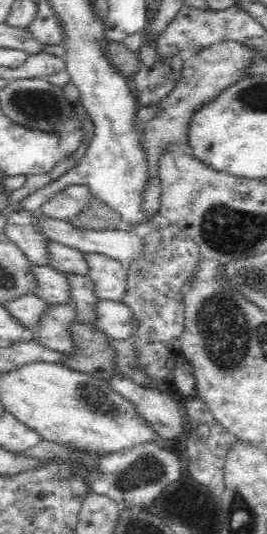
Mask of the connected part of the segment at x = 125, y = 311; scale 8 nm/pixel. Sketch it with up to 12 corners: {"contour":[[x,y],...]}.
{"contour":[[100,299],[97,320],[113,341],[130,341],[137,332],[130,309],[121,302]]}

